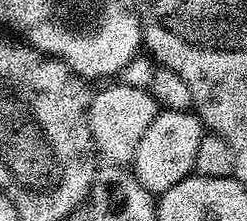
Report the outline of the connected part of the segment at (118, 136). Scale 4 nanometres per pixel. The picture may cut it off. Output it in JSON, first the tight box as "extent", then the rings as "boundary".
{"extent":[87,82,160,166],"boundary":[[[121,82],[113,84],[91,95],[87,108],[89,129],[92,131],[95,151],[111,165],[126,166],[133,161],[141,138],[160,109],[149,89],[124,86]]]}

